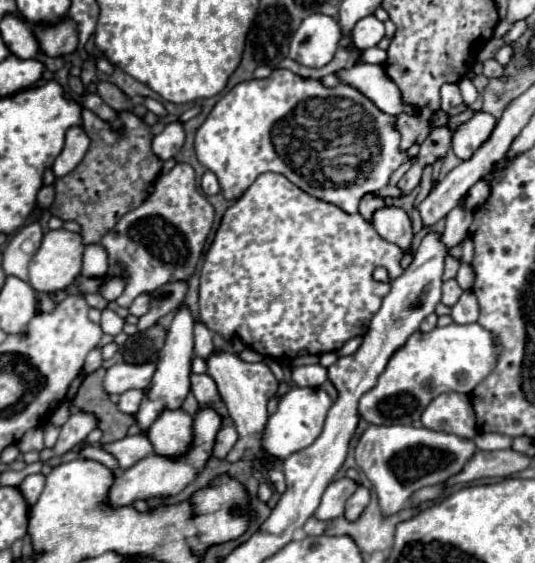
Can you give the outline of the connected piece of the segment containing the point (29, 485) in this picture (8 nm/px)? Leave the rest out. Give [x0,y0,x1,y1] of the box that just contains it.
[19,474,45,510]

